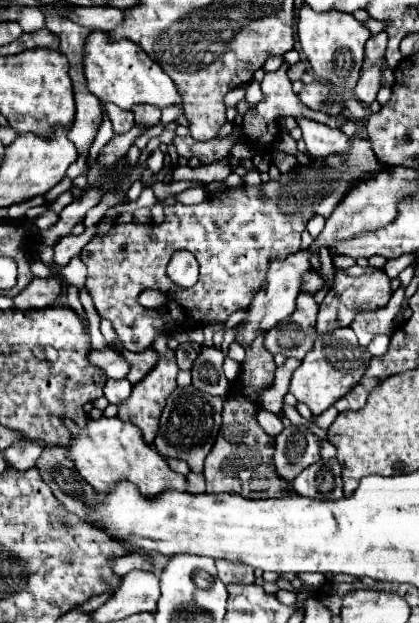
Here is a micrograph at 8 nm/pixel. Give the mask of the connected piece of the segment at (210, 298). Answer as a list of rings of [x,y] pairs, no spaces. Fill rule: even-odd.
[[[350,139],[350,147],[344,153],[334,153],[328,157],[312,159],[310,165],[298,165],[290,173],[280,173],[280,177],[270,179],[268,183],[262,183],[258,187],[252,185],[240,185],[236,189],[224,187],[218,197],[208,197],[204,203],[196,205],[182,205],[176,203],[173,206],[164,207],[166,212],[164,223],[116,223],[106,235],[96,235],[88,245],[80,252],[80,257],[88,267],[86,287],[94,299],[96,309],[100,311],[100,317],[108,319],[114,325],[114,331],[118,333],[120,341],[128,351],[144,351],[154,343],[158,335],[170,335],[178,331],[192,329],[196,325],[210,325],[210,323],[224,323],[232,313],[246,309],[246,303],[250,303],[252,293],[256,287],[260,287],[260,281],[264,281],[264,275],[268,271],[270,259],[286,259],[288,255],[300,251],[300,235],[308,223],[308,219],[314,213],[330,215],[336,203],[344,199],[344,195],[360,181],[376,177],[378,173],[388,171],[386,165],[382,165],[374,151],[370,139]],[[260,195],[266,195],[268,203],[260,201]],[[176,249],[188,249],[196,257],[200,257],[200,279],[194,287],[182,289],[170,283],[166,277],[166,265]],[[146,289],[158,289],[166,295],[166,301],[156,307],[148,309],[138,303],[138,295]]]

